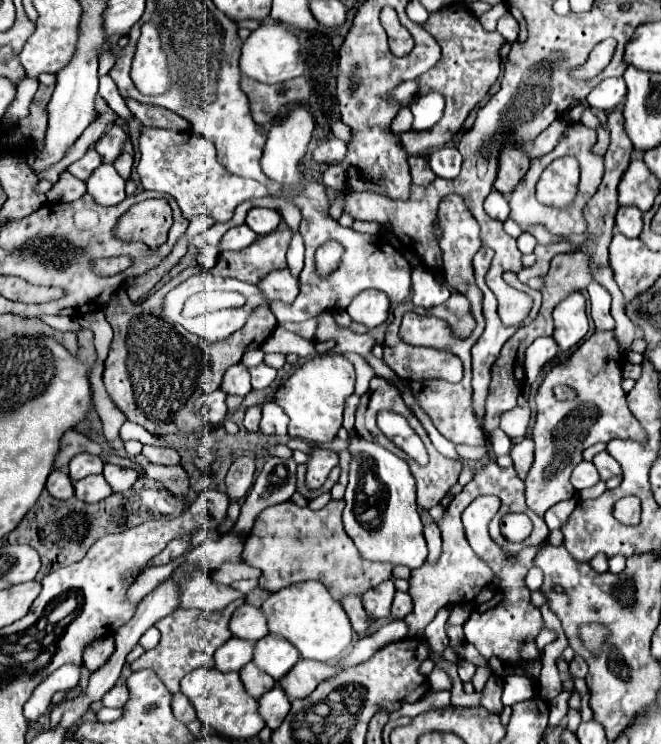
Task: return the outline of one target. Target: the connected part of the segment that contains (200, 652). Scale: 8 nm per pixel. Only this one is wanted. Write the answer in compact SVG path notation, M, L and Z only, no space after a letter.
M245 598L235 600L233 604L229 604L225 610L221 612L199 612L199 610L185 610L185 608L177 608L173 614L161 618L155 626L161 632L161 640L157 644L157 648L143 652L133 664L131 670L141 670L141 668L151 668L157 672L157 676L163 680L163 684L167 686L167 690L171 694L179 692L179 682L185 674L189 674L195 668L213 668L213 654L219 646L223 646L229 638L229 620L231 614L245 604Z

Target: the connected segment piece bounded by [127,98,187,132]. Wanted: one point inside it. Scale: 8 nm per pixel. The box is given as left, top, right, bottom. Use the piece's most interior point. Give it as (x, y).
(153, 116)

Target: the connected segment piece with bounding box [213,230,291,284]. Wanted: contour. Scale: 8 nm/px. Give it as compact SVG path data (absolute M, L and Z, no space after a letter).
M275 230L265 234L239 252L223 252L213 272L243 280L247 284L257 284L269 272L287 268L285 252L289 240L291 230Z

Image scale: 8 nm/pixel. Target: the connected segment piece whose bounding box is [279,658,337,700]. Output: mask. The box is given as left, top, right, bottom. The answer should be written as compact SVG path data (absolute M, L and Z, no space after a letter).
M301 658L293 666L293 670L289 670L289 674L285 674L285 678L279 680L279 686L285 688L285 694L289 696L289 700L307 698L317 688L319 682L323 682L333 674L337 674L333 666Z

